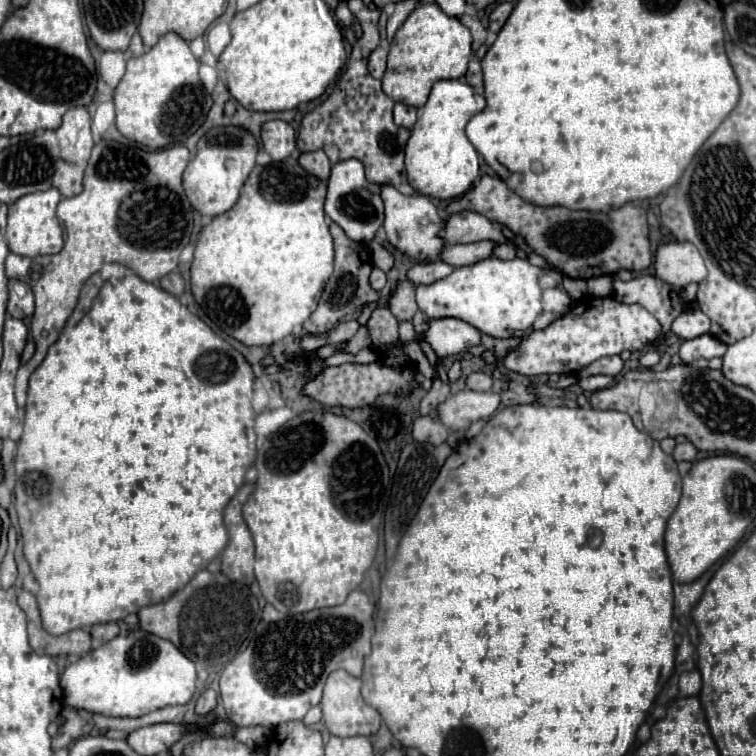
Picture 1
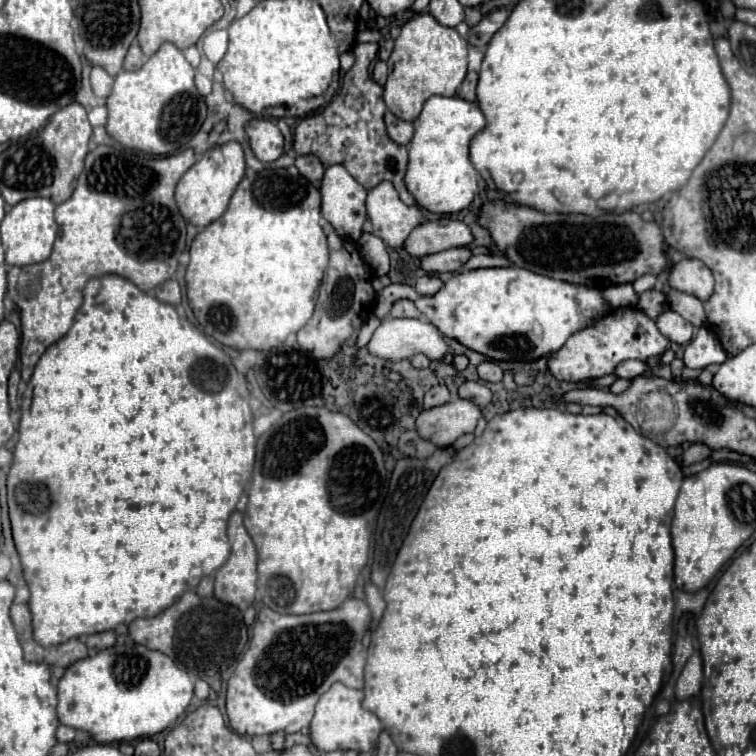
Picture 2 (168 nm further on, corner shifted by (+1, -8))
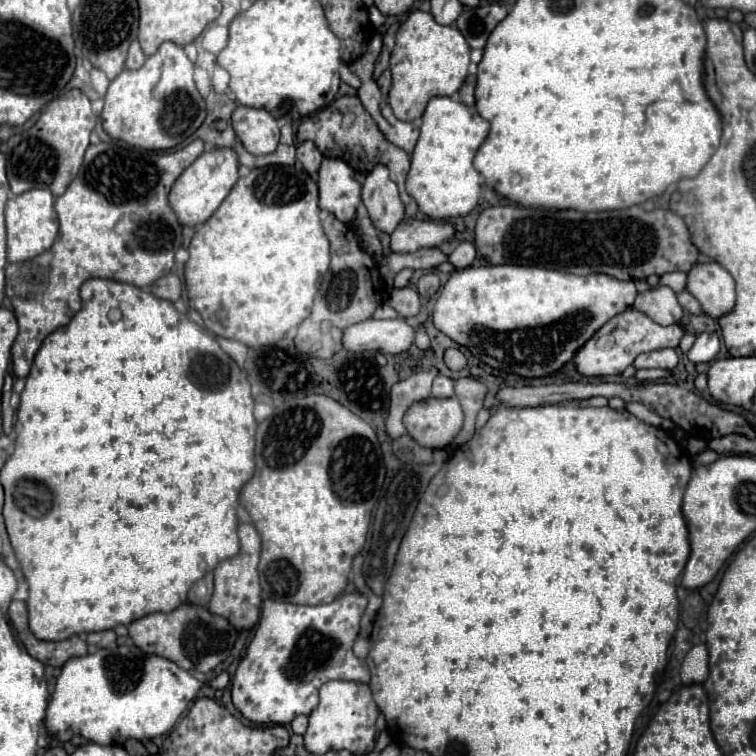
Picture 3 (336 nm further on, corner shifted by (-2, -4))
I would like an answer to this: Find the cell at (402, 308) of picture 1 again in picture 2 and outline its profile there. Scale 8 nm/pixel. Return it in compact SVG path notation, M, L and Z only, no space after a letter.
M398 300L398 302L392 306L390 316L394 316L394 318L420 318L422 314L418 312L418 308L414 306L412 300Z

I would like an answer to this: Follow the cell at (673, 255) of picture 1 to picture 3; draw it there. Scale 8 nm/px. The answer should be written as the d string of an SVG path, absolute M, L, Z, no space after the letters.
M717 262L693 264L687 272L687 290L701 302L711 318L721 318L735 304L735 282Z

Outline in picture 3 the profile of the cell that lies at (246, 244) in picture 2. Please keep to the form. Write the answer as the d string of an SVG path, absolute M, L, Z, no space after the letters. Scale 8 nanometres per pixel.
M265 166L265 168L255 168L251 170L249 176L243 176L237 180L237 184L233 186L231 194L223 200L223 204L217 208L217 212L203 224L197 228L191 246L189 246L189 262L185 264L185 282L187 282L187 296L189 296L189 308L197 310L205 322L205 328L209 328L213 334L223 336L223 338L231 338L231 340L239 340L247 346L269 346L279 342L291 328L297 328L311 312L311 304L313 298L319 290L321 284L321 276L327 272L329 268L329 240L323 232L321 226L321 218L319 218L319 190L317 184L311 180L311 176L299 166Z

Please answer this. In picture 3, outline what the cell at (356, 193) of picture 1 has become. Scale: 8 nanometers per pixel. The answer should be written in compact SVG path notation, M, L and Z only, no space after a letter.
M323 158L323 164L319 168L319 208L331 212L341 222L351 224L357 216L359 204L361 204L361 184L355 180L353 168L349 168L345 160Z

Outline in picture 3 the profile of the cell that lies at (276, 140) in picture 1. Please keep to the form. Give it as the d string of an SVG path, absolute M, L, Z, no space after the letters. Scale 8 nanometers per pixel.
M239 106L233 112L233 128L251 154L271 154L279 146L279 126L267 110Z

